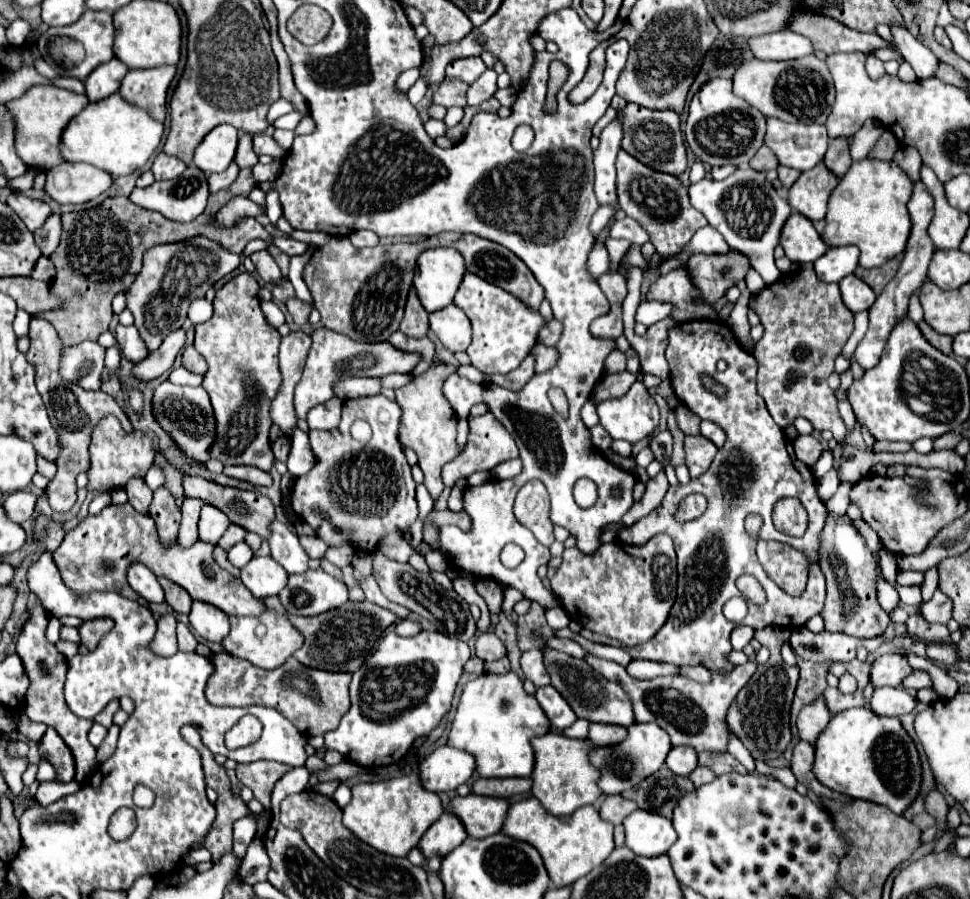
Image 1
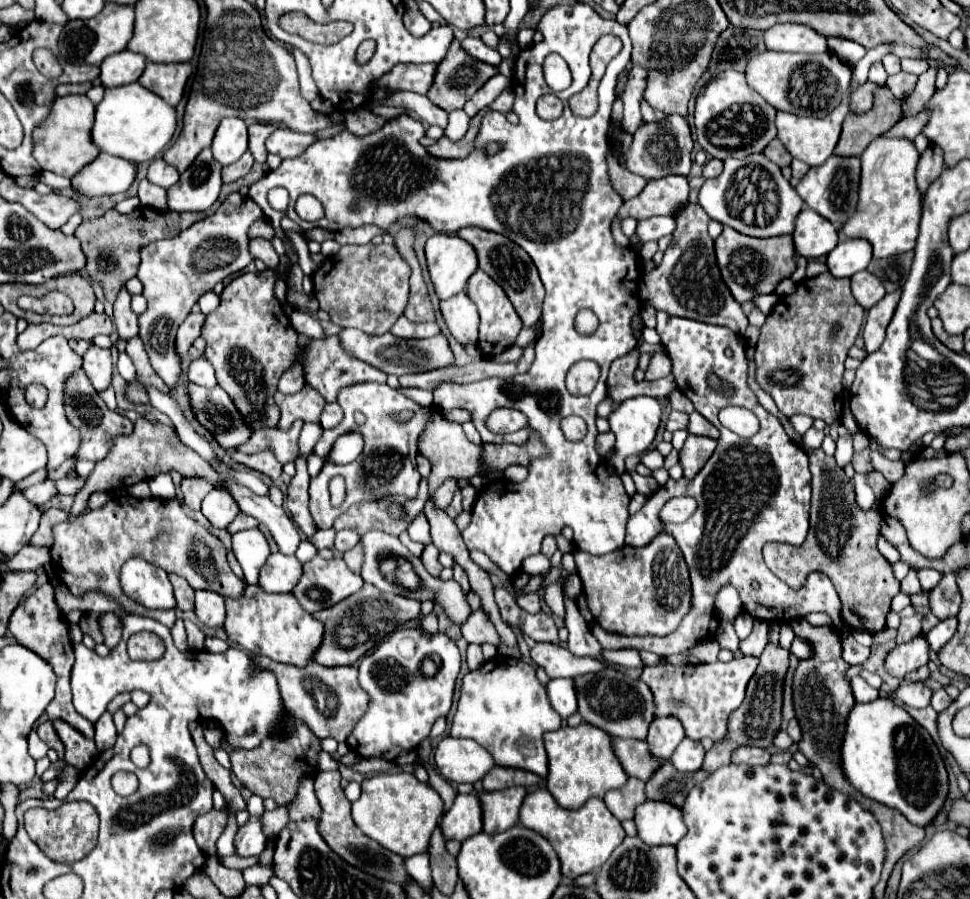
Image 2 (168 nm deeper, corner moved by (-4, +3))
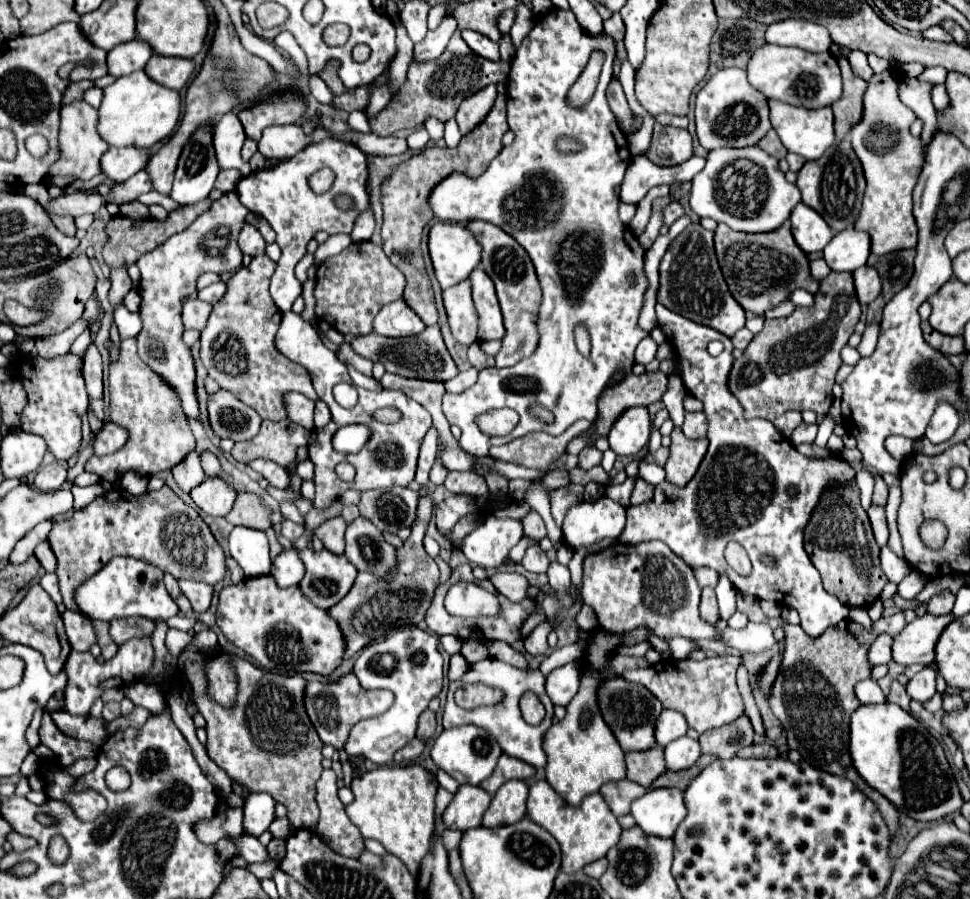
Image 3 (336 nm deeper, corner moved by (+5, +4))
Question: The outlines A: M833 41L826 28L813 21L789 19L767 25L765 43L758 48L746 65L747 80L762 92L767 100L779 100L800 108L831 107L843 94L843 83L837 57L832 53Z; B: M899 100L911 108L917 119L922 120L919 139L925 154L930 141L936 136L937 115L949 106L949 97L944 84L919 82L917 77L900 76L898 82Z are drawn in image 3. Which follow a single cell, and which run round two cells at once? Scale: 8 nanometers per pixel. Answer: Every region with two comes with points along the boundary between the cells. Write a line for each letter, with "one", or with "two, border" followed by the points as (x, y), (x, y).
A: two, border (765, 43), (796, 46), (812, 52), (830, 51)
B: two, border (933, 85), (930, 89), (930, 99), (938, 111)

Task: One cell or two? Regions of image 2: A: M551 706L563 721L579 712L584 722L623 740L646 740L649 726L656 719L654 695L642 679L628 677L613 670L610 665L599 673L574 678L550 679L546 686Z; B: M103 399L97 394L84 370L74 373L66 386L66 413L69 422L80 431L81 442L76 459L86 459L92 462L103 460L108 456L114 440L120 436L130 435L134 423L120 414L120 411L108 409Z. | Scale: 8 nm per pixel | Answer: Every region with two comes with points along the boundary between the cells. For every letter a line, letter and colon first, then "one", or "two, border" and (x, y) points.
A: two, border (575, 679), (576, 695), (578, 711)
B: one

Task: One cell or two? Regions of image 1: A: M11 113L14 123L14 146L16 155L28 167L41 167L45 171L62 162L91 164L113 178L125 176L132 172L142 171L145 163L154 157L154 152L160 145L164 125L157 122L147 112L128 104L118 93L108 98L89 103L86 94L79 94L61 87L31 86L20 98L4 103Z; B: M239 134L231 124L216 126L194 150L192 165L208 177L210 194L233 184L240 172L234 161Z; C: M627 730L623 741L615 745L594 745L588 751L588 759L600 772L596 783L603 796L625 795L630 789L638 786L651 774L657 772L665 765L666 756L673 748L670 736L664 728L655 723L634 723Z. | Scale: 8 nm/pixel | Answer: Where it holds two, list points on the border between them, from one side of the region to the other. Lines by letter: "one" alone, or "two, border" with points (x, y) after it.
A: two, border (89, 104), (64, 126), (60, 134), (57, 150), (63, 161)
B: two, border (233, 160), (225, 169), (212, 173), (208, 177)
C: one

